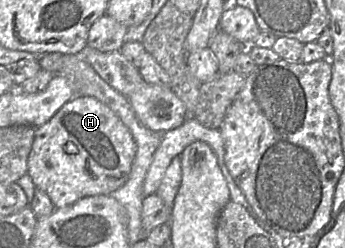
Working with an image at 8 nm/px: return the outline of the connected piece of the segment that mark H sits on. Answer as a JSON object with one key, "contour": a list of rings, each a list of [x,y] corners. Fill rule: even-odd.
{"contour":[[[76,95],[45,124],[35,128],[27,173],[56,208],[95,195],[108,195],[130,176],[136,143],[120,117],[93,97]]]}

